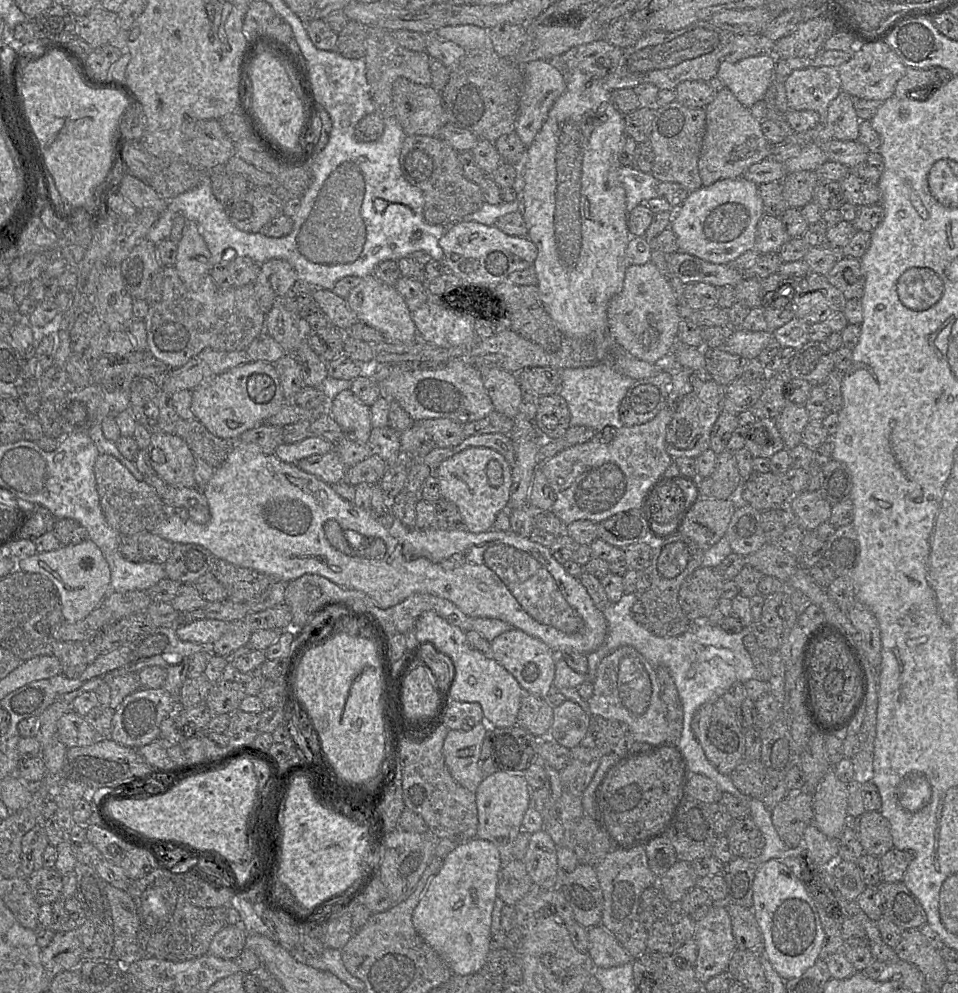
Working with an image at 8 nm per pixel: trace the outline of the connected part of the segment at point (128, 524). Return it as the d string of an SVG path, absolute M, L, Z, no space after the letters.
M100 454L94 465L100 507L108 524L121 535L138 536L151 532L168 514L163 500L153 487L138 481L131 472L110 454Z

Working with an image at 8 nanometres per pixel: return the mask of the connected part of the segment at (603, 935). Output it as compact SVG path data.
M603 926L588 928L588 955L596 968L612 968L633 962L627 951L617 941L615 935Z

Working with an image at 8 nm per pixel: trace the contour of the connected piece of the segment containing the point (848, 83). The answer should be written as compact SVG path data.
M886 43L858 45L852 57L838 68L842 91L854 99L884 102L894 96L897 82L905 75L907 66Z

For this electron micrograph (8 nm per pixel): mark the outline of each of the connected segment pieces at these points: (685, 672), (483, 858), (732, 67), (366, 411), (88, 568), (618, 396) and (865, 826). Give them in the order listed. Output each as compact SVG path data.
M636 592L624 593L616 603L609 605L602 611L607 621L607 634L603 644L595 651L586 655L588 671L579 674L571 669L558 656L556 659L553 687L567 700L577 703L585 713L592 717L588 701L584 701L577 688L585 681L594 682L600 661L615 649L628 645L641 653L654 667L667 667L677 688L683 708L683 731L678 739L691 774L702 774L713 780L722 792L728 792L741 800L746 800L749 807L749 817L760 829L765 840L764 849L759 857L759 863L770 859L784 859L799 849L790 849L782 841L773 823L771 810L762 800L747 797L733 784L728 775L721 774L707 759L701 745L695 738L691 728L691 721L695 711L704 703L722 698L724 692L735 682L745 683L750 679L757 679L757 671L752 663L751 655L743 644L744 637L750 633L750 627L743 627L738 633L728 633L721 625L715 625L709 620L694 621L692 627L672 637L660 637L651 633L647 628L637 623L631 616L631 607L638 601Z
M474 837L458 844L444 859L440 871L429 883L414 909L412 922L417 933L438 953L453 975L482 971L490 952L491 914L497 895L502 862L498 848L491 841Z
M762 54L734 63L721 61L717 77L743 106L750 109L764 98L774 82L776 60L773 54Z
M350 389L341 391L330 402L330 415L345 437L368 443L372 430L370 407L360 402Z
M90 539L77 544L60 546L56 550L48 552L37 552L36 554L23 557L17 560L17 570L29 573L38 573L44 575L54 582L55 589L62 607L64 621L68 623L76 623L86 618L111 591L111 572L109 565L103 556L99 547Z
M600 361L590 367L566 368L561 370L560 374L562 389L559 395L567 403L570 427L586 426L598 433L605 427L624 426L620 420L619 406L635 380L619 372L612 361Z
M866 811L857 833L864 854L880 858L893 848L890 823L879 811Z

